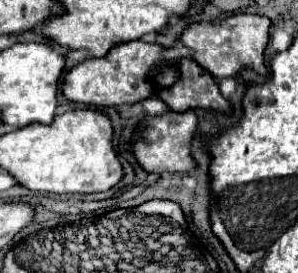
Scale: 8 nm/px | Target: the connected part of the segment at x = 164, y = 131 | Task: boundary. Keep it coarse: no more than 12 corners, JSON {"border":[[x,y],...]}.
{"border":[[194,110],[146,118],[134,154],[146,172],[198,168]]}

